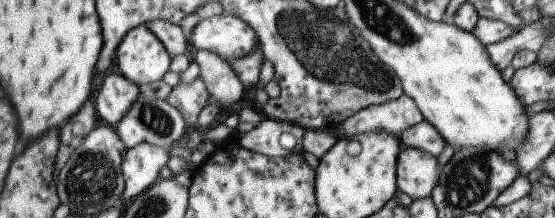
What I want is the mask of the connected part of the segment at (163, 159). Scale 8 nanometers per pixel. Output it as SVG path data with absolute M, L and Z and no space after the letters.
M140 143L128 148L121 164L124 179L124 192L121 200L131 202L140 193L157 183L163 166L171 157L170 148L161 148L148 143Z

